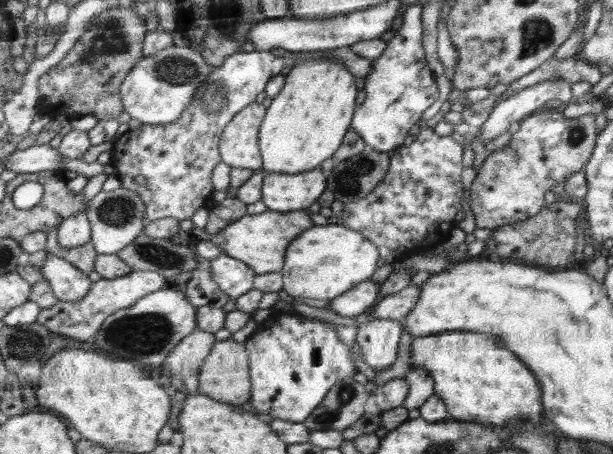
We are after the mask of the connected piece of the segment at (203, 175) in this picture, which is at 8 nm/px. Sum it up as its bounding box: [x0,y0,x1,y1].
[110,47,372,223]

